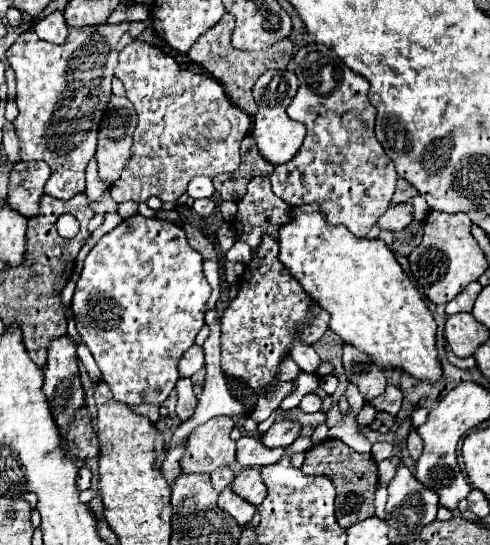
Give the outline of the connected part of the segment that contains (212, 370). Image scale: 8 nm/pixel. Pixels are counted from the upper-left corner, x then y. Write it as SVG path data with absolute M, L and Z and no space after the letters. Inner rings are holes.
M214 308L206 312L206 324L208 324L208 328L210 328L210 336L208 336L206 342L204 342L204 354L206 354L206 380L204 380L204 390L202 390L202 396L198 398L198 408L196 408L194 416L192 416L190 420L182 422L182 424L176 428L170 446L176 446L178 442L182 442L182 438L186 438L196 426L208 422L208 420L214 418L214 416L222 416L222 414L226 414L226 416L246 414L244 406L230 394L228 384L226 384L226 378L224 378L222 372L220 372L220 316L218 316L218 312L216 312Z

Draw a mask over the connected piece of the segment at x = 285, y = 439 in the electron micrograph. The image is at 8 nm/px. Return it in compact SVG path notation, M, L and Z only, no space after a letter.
M286 414L286 416L278 418L278 420L272 424L272 428L270 428L260 440L262 440L262 444L268 446L268 448L276 448L276 446L284 446L284 444L290 446L290 444L300 436L300 432L302 432L302 426L300 426L298 422L294 422L294 420Z

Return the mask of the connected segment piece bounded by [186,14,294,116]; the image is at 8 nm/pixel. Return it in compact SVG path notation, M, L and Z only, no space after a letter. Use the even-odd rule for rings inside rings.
M224 14L222 20L210 28L208 32L204 32L196 44L186 52L188 58L196 64L200 64L210 76L214 76L214 80L218 80L224 90L226 90L226 96L232 100L234 106L238 106L240 110L244 110L246 114L254 116L258 112L258 106L252 98L252 88L254 88L254 82L270 68L278 68L278 70L284 70L292 58L292 40L280 40L278 44L262 50L262 52L238 52L236 48L232 48L230 44L230 36L232 36L232 30L234 30L234 16L230 14Z

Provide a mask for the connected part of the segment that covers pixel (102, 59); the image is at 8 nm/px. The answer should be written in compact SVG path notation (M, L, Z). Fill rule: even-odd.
M122 22L122 24L112 24L112 26L110 26L110 24L102 24L102 26L98 24L98 26L94 26L94 28L80 28L80 30L68 28L68 30L70 30L70 40L68 40L68 44L64 44L64 46L38 40L36 32L34 32L34 30L28 30L28 32L20 34L18 40L6 50L6 60L8 60L8 64L14 68L14 72L16 72L16 82L18 82L18 86L16 86L16 104L18 104L20 114L18 114L18 118L14 120L14 128L16 128L16 134L18 134L18 138L20 138L20 152L22 152L22 158L24 158L24 160L44 160L44 162L52 168L52 176L50 176L50 180L46 182L46 194L50 194L50 196L54 196L54 198L70 200L72 196L84 192L84 188L86 188L86 178L84 178L86 166L88 166L88 162L90 162L90 160L94 158L94 154L96 154L98 124L100 124L102 114L104 114L104 110L106 110L106 104L108 104L108 100L110 100L110 96L112 96L110 82L112 82L112 78L114 78L114 68L116 68L116 64L118 64L116 44L118 44L120 36L122 36L124 32L128 32L128 26L130 26L128 22Z

